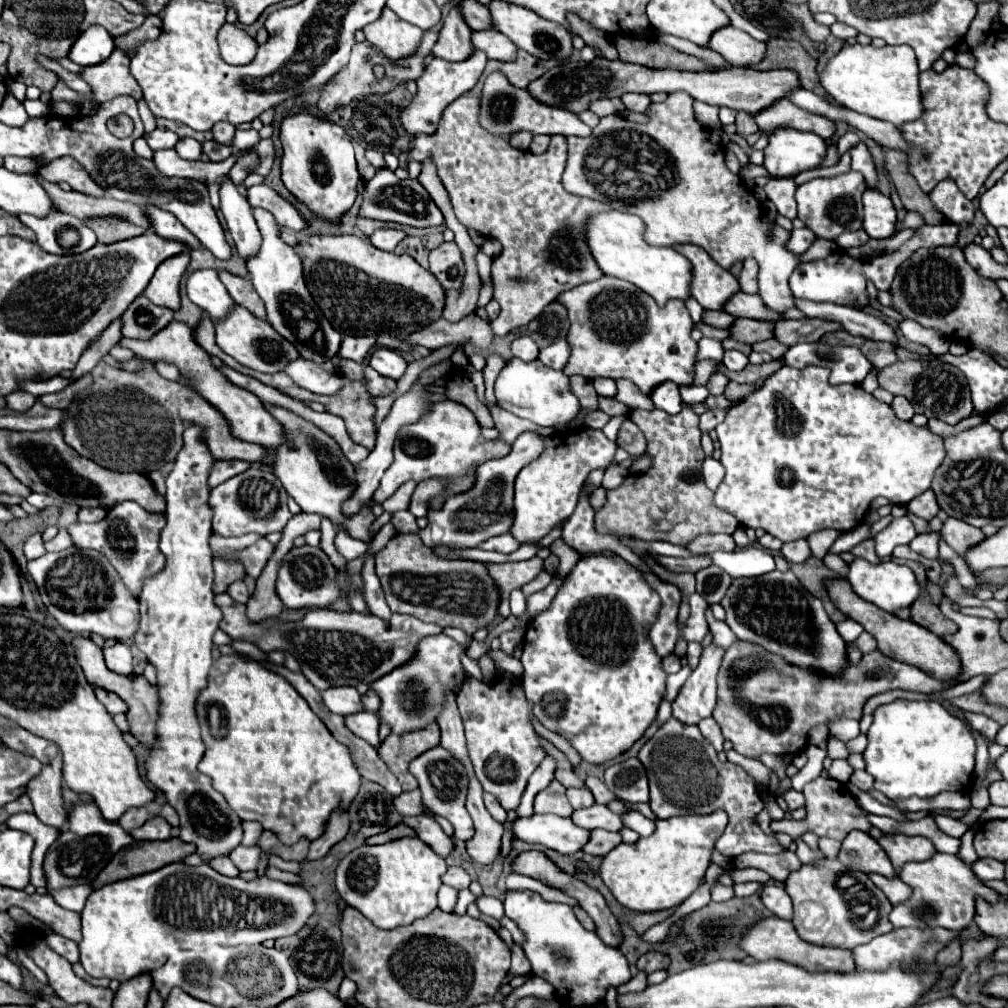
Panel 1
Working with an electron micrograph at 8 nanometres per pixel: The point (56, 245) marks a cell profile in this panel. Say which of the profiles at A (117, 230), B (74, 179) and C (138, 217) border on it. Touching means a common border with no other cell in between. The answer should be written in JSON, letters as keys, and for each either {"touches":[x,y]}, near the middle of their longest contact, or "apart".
{"A":{"touches":[93,231]},"B":"apart","C":{"touches":[73,215]}}

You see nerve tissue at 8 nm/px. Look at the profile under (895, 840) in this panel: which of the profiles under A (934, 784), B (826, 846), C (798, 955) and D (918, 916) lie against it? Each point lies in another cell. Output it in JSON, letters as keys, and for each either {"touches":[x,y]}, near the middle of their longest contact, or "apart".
{"A":"apart","B":"apart","C":"apart","D":{"touches":[915,861]}}

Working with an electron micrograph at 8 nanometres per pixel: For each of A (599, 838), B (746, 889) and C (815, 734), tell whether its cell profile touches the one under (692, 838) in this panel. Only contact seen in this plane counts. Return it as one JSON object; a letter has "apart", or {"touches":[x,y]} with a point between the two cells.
{"A":{"touches":[611,848]},"B":"apart","C":"apart"}

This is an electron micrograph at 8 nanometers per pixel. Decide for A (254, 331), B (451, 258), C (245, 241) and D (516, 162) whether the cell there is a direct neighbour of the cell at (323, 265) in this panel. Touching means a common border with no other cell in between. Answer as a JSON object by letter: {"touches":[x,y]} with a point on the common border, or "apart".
{"A":"apart","B":{"touches":[437,279]},"C":"apart","D":{"touches":[423,326]}}

